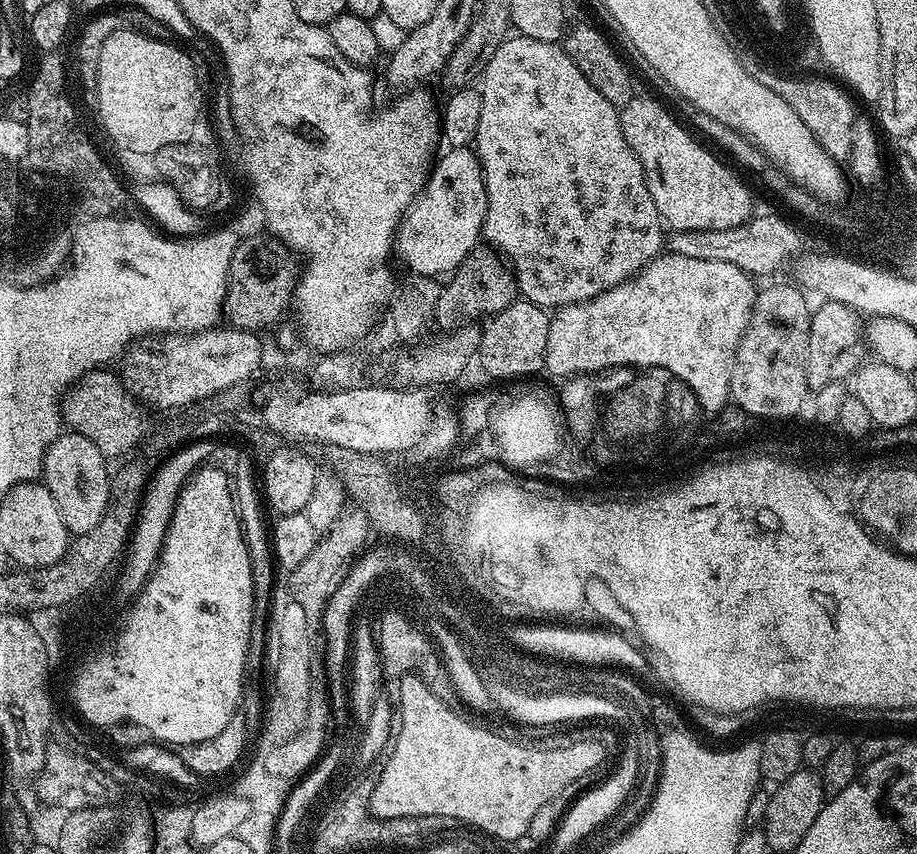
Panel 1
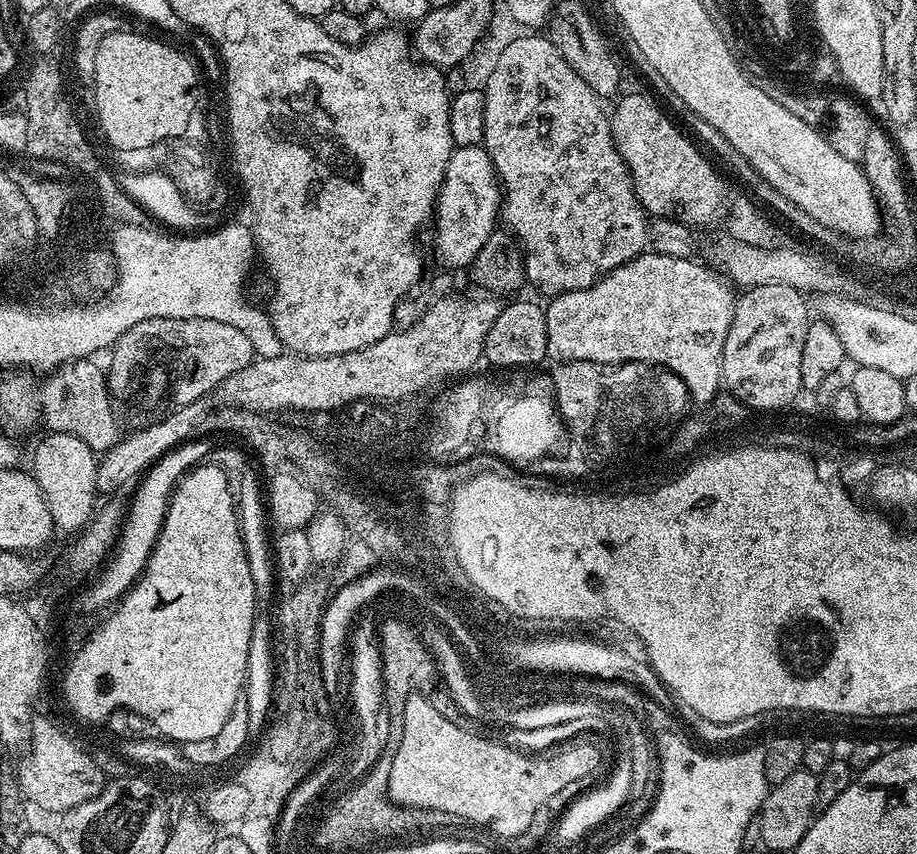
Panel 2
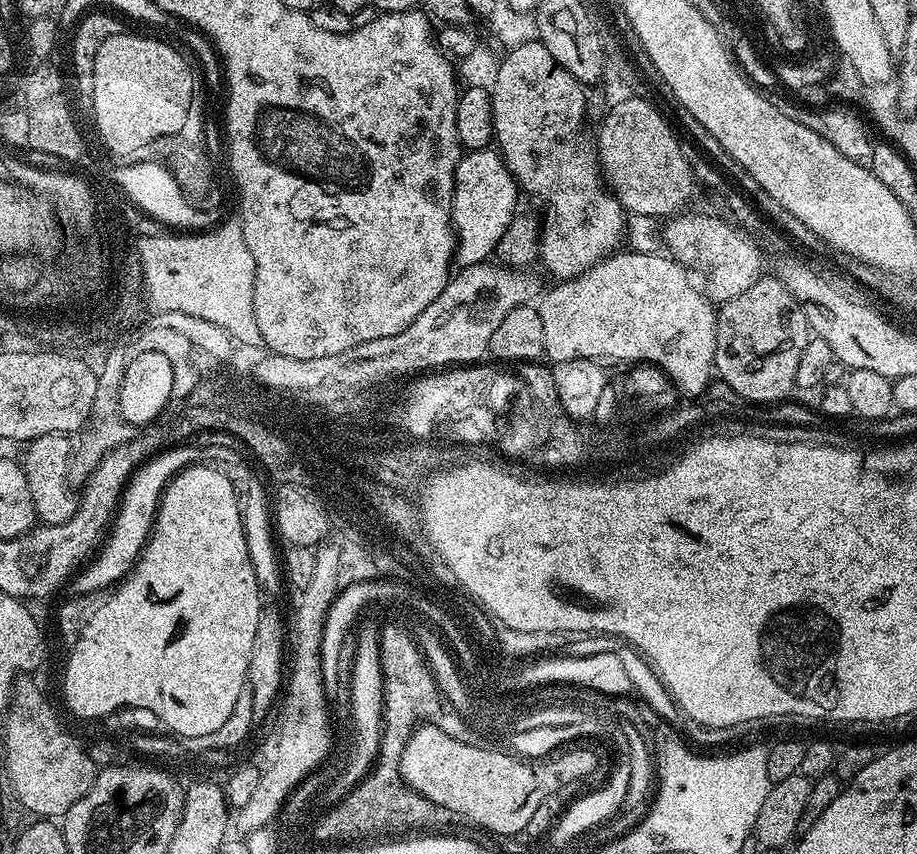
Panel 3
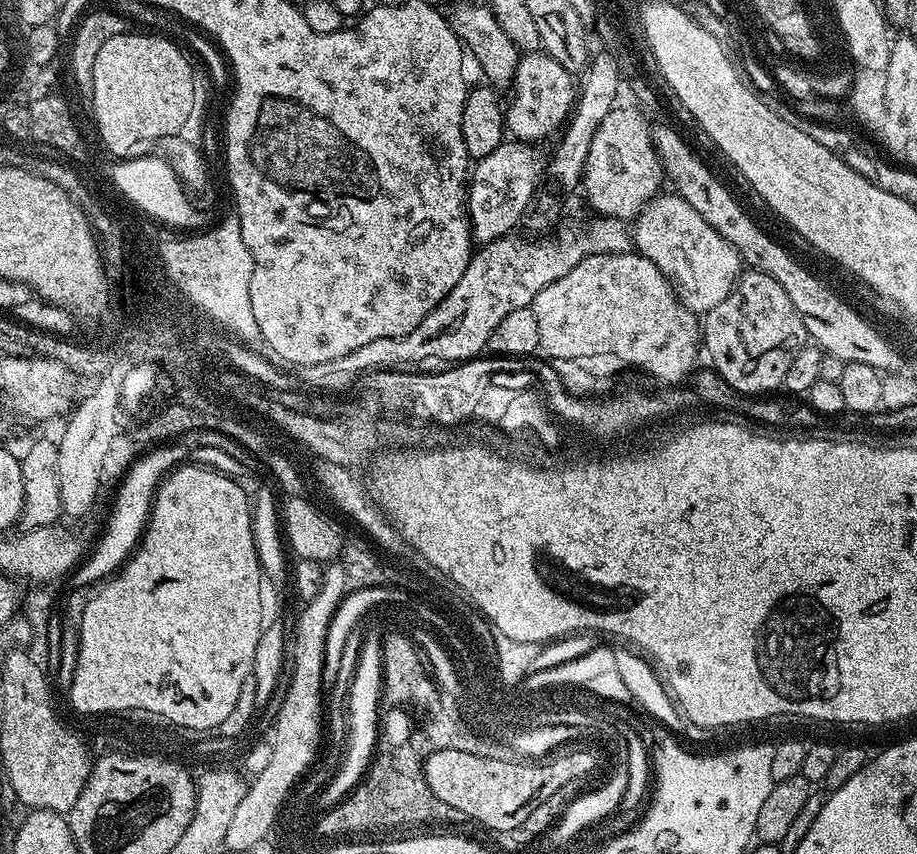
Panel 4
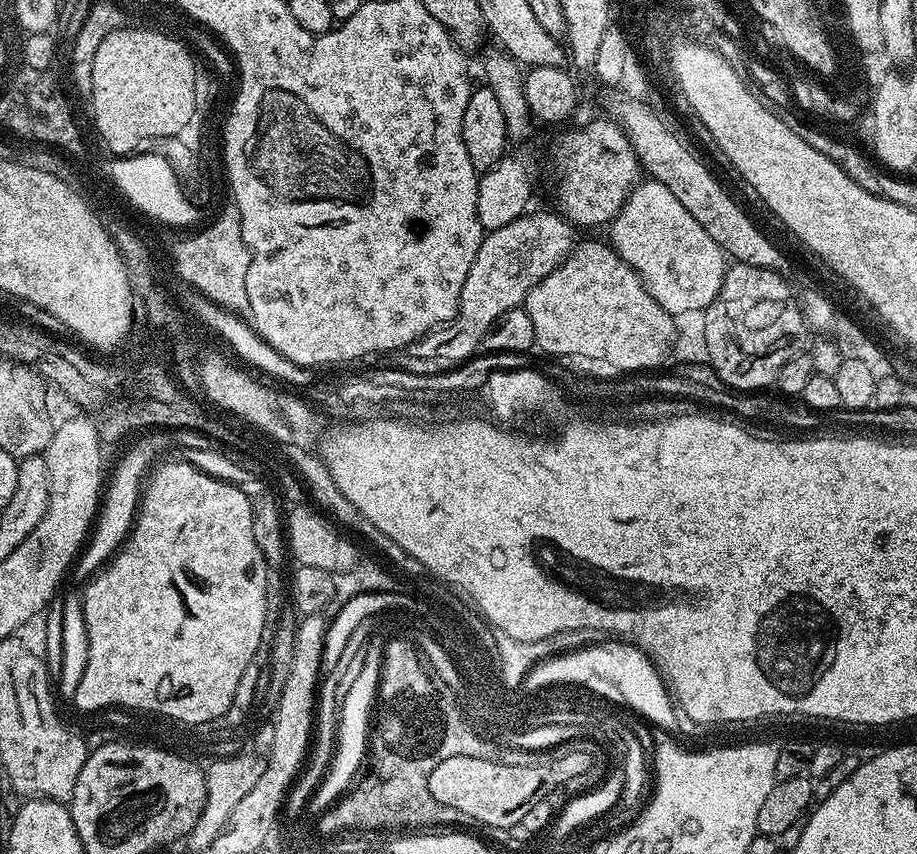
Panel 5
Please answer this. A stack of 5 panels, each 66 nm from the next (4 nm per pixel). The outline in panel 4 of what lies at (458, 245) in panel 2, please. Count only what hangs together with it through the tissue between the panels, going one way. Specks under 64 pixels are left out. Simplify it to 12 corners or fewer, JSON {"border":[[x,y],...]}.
{"border":[[505,140],[469,173],[477,243],[523,221],[545,173],[536,142]]}

